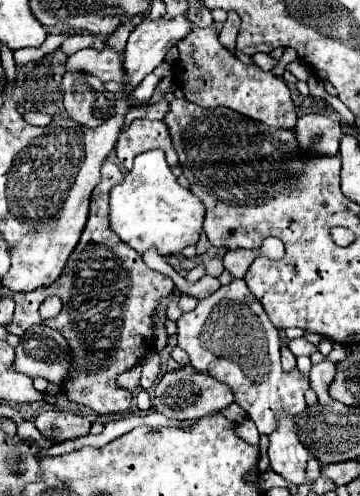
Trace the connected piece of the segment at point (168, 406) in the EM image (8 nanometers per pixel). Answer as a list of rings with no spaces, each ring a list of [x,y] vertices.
[[[190,363],[182,365],[176,371],[168,371],[160,383],[154,387],[154,397],[152,397],[152,409],[156,413],[166,415],[168,419],[184,421],[184,419],[200,419],[212,411],[222,411],[234,401],[234,393],[228,385],[220,383],[208,373],[192,369]]]

